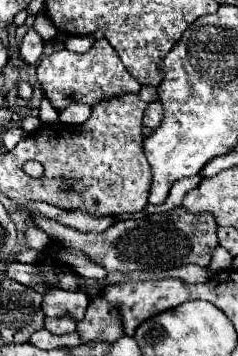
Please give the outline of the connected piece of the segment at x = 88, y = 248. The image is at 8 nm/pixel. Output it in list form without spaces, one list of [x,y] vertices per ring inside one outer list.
[[[175,208],[165,214],[153,214],[143,220],[125,220],[115,222],[105,232],[75,232],[75,228],[67,228],[55,220],[47,220],[45,216],[31,216],[31,220],[45,230],[51,240],[59,240],[67,248],[81,250],[89,260],[103,266],[107,272],[131,272],[131,270],[149,271],[155,266],[162,270],[197,264],[209,266],[211,250],[217,246],[217,224],[209,214],[189,214],[183,208]]]

